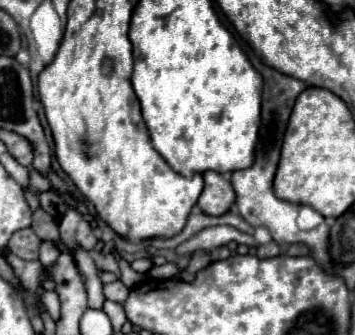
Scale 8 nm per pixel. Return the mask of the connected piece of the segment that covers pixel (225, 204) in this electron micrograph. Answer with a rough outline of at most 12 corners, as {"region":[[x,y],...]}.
{"region":[[216,171],[204,173],[198,207],[224,215],[236,201],[232,183]]}

